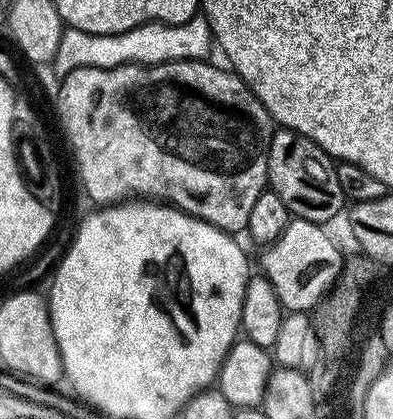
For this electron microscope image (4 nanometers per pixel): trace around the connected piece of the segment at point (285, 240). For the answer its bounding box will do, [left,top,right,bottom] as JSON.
[260,219,343,313]

